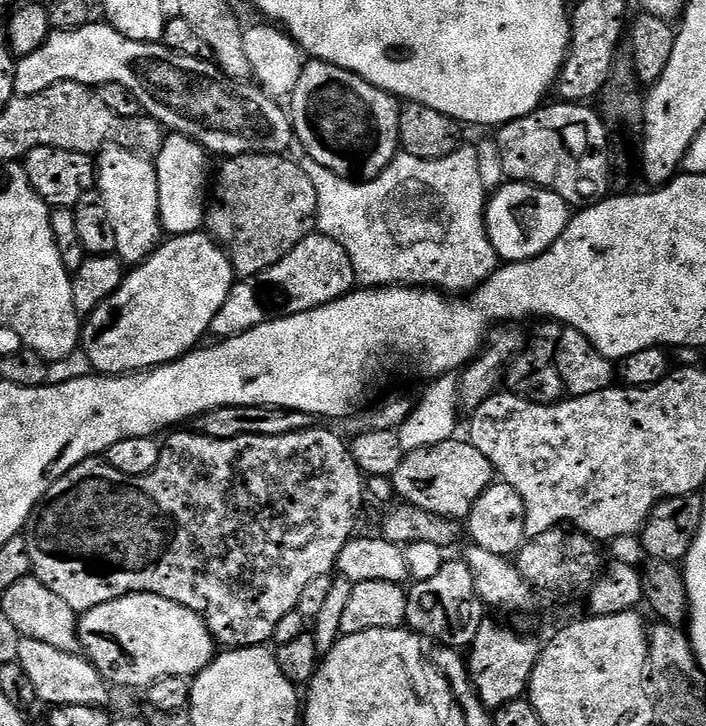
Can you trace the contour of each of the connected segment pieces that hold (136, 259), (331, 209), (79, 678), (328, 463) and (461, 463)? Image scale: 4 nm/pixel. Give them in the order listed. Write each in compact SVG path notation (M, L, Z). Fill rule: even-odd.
M109 146L96 160L96 182L102 202L106 202L110 222L114 222L115 255L128 266L143 264L162 243L160 187L155 163L128 148Z
M462 146L445 160L423 160L398 154L382 175L363 182L343 180L310 159L305 159L303 165L318 190L316 227L319 235L334 238L334 242L350 254L357 285L366 288L431 286L445 294L467 294L496 271L498 257L485 224L486 189L482 174L478 174L475 147Z
M25 640L18 649L18 662L22 670L26 670L30 682L34 685L37 701L41 705L59 706L73 704L74 706L94 706L99 708L107 705L110 685L102 673L94 667L92 661L80 652L58 650L46 642Z
M313 426L281 436L239 436L229 440L219 440L209 436L201 436L195 430L176 430L163 441L158 458L158 466L150 474L127 476L118 474L114 466L103 459L83 460L74 470L60 476L50 486L40 505L32 513L28 522L26 535L30 542L30 562L32 575L42 581L62 602L66 602L77 614L83 614L94 606L117 600L130 592L149 592L162 598L170 598L170 602L178 602L190 610L194 610L206 622L212 632L212 639L225 649L255 648L264 646L272 640L274 626L285 616L296 611L298 597L302 589L313 578L322 578L335 569L338 558L342 554L342 546L353 539L357 531L356 519L360 516L360 507L366 501L366 480L359 466L354 462L352 449L340 436L327 432L324 428Z
M453 438L438 442L438 446L426 446L422 450L407 453L402 466L398 466L391 479L395 495L403 503L426 510L430 514L442 514L463 521L470 514L470 510L474 510L474 502L478 502L478 498L482 498L482 494L493 484L494 473L490 458L486 458L482 450L475 448L467 439Z

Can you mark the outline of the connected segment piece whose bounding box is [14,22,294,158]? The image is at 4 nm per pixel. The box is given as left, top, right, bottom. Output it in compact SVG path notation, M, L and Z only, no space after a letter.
M93 22L78 30L53 30L34 50L34 54L19 57L16 62L14 86L17 96L38 94L58 82L78 82L89 86L102 84L118 84L126 86L134 98L138 98L141 109L153 116L159 124L173 133L189 136L197 140L209 154L220 155L220 158L241 156L242 154L270 154L278 156L287 153L288 147L294 144L292 118L283 103L269 96L263 88L247 80L230 78L212 60L190 58L186 54L178 54L165 44L136 42L126 38L107 22Z

